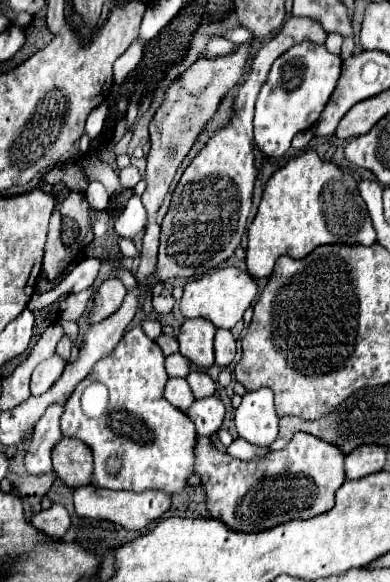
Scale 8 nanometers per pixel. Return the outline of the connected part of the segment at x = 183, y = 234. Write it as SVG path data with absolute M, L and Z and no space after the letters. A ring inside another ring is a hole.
M290 17L280 29L280 33L254 55L252 75L240 85L236 93L236 105L234 105L236 115L232 123L220 129L206 143L206 147L188 165L178 187L174 189L170 209L162 221L158 269L156 269L158 281L168 281L176 277L200 277L234 255L234 249L240 245L246 229L246 219L252 205L254 181L264 161L264 155L256 147L252 135L256 95L262 83L266 81L272 63L282 53L286 53L290 47L302 41L324 43L324 39L326 39L326 31L316 21L308 17Z

